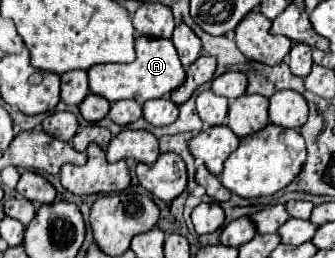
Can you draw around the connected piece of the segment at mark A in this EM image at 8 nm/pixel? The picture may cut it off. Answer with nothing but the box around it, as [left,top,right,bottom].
[88,36,186,104]

